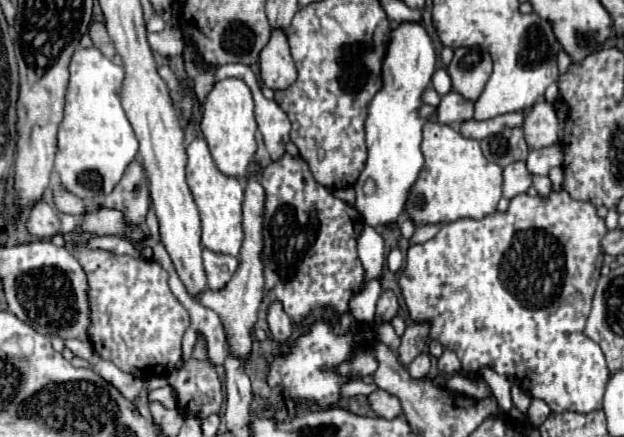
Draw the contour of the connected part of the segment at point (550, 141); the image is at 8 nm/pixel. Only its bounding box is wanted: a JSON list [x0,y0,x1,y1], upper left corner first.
[523,101,559,149]

